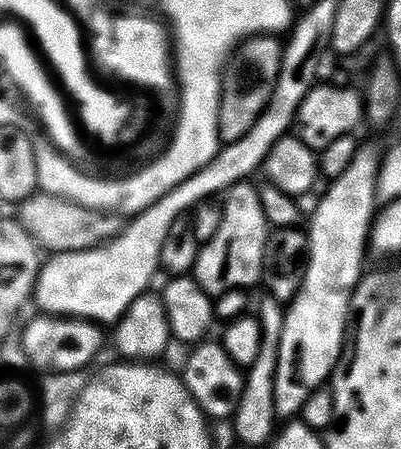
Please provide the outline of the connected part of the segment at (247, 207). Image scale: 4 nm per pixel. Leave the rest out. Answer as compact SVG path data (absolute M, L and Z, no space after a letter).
M243 181L229 187L221 202L219 228L215 228L215 236L211 236L206 242L200 243L197 258L193 262L192 277L196 278L197 283L210 296L216 296L228 290L250 288L249 286L258 285L261 282L265 239L269 237L271 230L265 221L265 213L261 207L261 196L258 187L249 185L248 181Z

